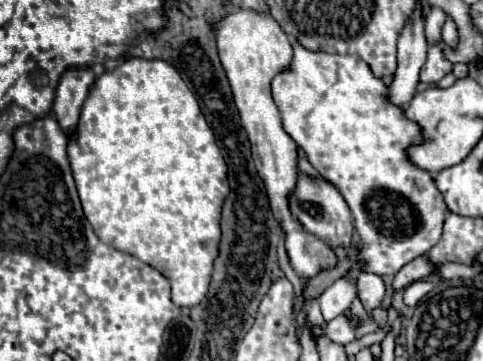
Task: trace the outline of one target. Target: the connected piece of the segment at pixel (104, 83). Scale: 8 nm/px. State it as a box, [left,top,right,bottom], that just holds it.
[68,57,228,307]

